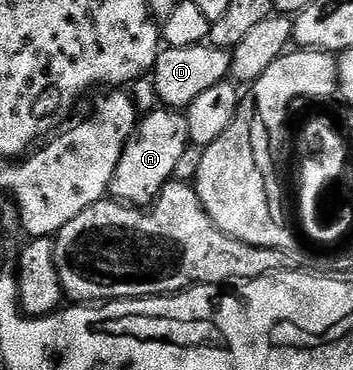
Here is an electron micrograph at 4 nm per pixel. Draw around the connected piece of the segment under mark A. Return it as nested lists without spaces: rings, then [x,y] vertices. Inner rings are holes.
[[[167,106],[157,107],[157,112],[152,112],[148,117],[141,119],[136,125],[128,144],[124,147],[124,153],[112,179],[111,195],[121,204],[129,206],[148,206],[155,201],[156,197],[174,177],[174,166],[178,166],[178,158],[190,146],[188,139],[188,117],[183,111],[173,110]]]

